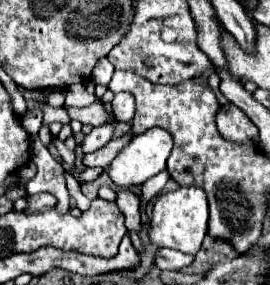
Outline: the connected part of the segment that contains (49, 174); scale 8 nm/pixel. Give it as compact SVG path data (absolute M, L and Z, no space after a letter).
M39 136L31 138L31 160L37 166L37 174L27 182L27 194L51 192L57 196L59 204L55 206L61 214L69 212L69 192L65 186L65 170L63 166L49 154L49 150L41 144Z

